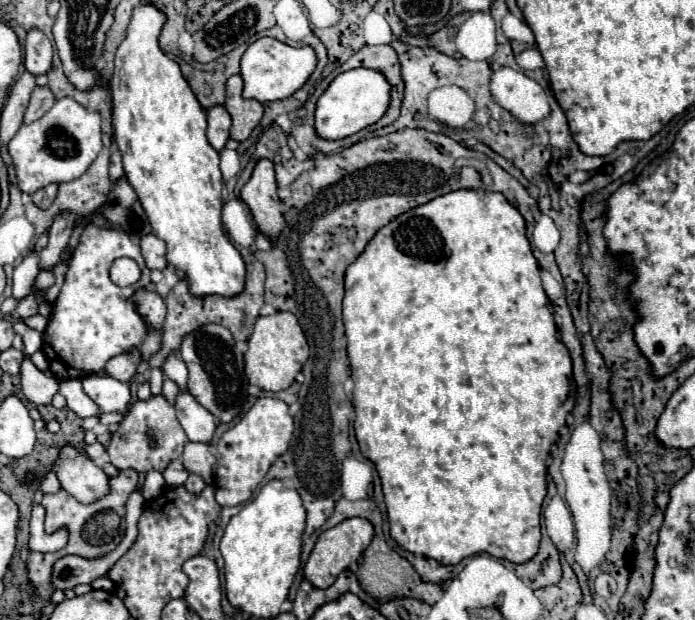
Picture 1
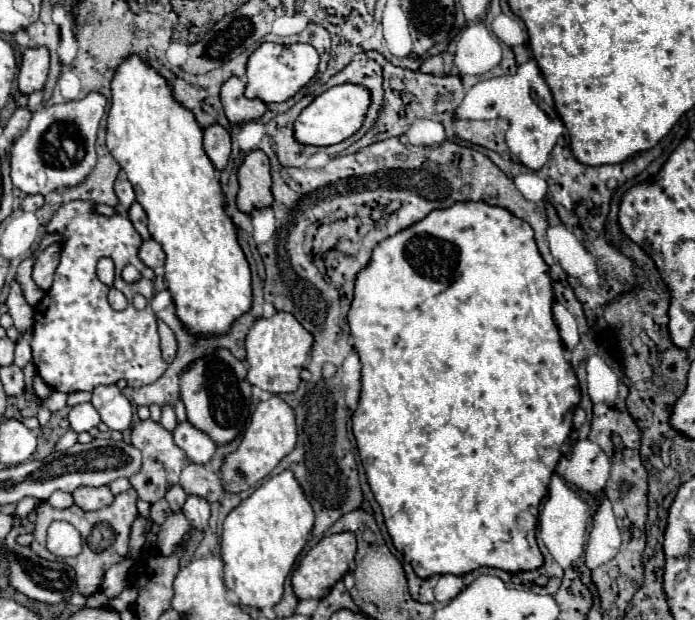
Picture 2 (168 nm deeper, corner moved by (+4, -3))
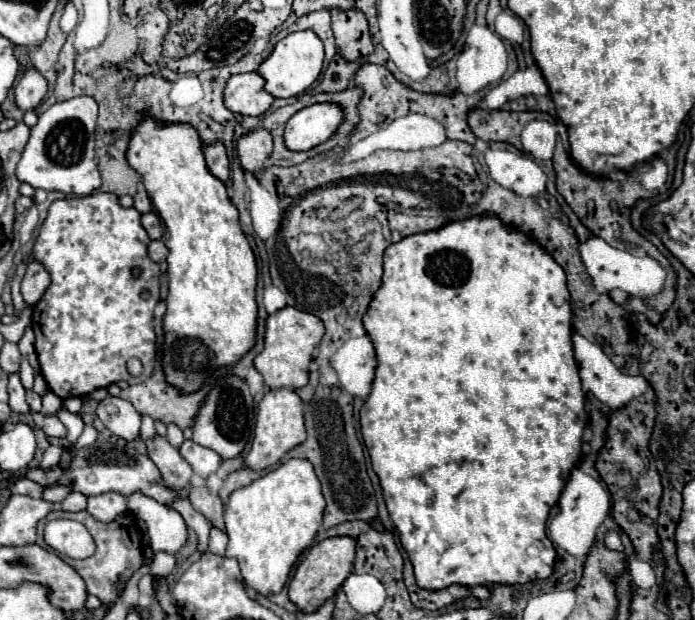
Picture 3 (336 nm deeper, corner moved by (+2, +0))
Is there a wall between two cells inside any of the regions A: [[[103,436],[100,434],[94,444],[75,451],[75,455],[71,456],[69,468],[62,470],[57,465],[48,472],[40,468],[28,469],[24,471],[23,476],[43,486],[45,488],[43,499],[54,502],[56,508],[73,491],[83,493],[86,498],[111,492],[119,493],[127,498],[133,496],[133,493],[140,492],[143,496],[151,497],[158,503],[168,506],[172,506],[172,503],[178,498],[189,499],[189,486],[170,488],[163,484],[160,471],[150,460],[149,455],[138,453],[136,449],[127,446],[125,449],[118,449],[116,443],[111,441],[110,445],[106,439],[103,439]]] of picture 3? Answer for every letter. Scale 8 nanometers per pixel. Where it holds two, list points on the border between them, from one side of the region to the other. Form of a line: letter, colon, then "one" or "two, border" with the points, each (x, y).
A: two, border (45, 488), (55, 484), (70, 483), (73, 490)

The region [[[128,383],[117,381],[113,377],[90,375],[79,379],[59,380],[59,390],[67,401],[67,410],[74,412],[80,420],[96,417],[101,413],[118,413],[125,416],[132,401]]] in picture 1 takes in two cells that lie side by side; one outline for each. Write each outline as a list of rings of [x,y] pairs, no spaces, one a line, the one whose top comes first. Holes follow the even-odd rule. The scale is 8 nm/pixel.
[[[90,375],[81,378],[86,395],[100,406],[101,413],[118,413],[125,416],[132,401],[129,384],[113,377]]]
[[[59,380],[58,393],[66,398],[67,410],[74,412],[80,420],[101,415],[100,406],[86,395],[81,380]]]

